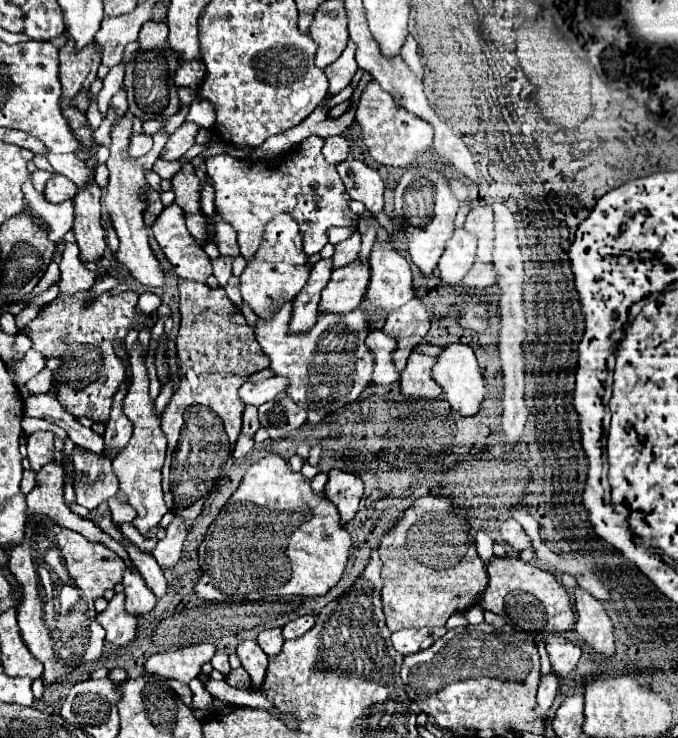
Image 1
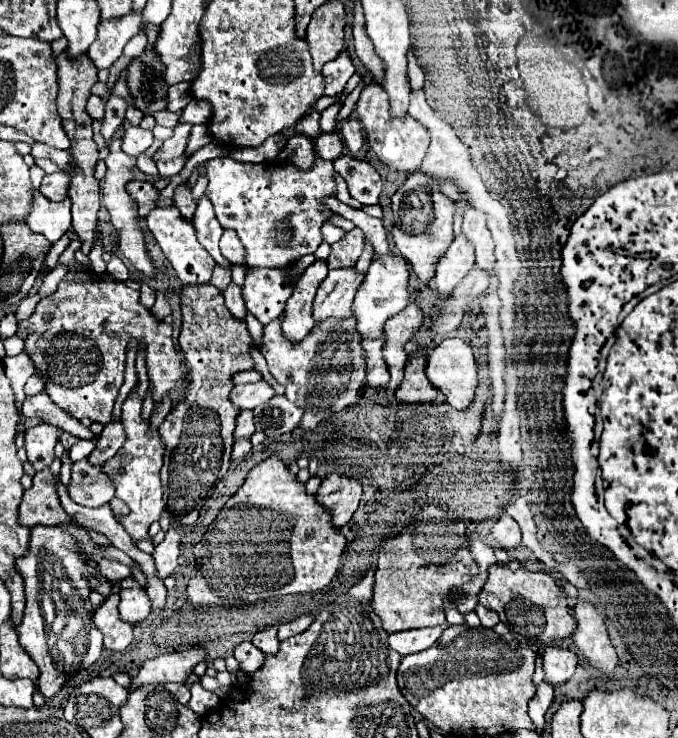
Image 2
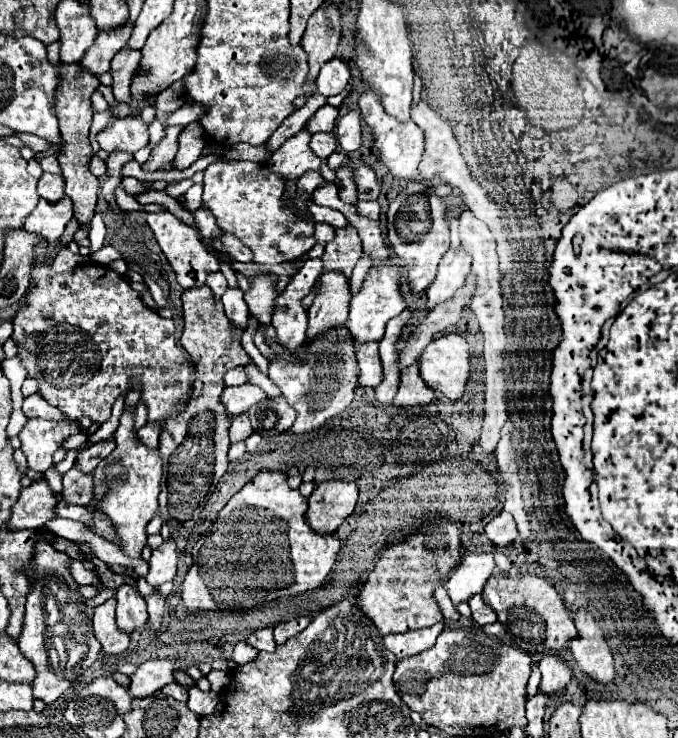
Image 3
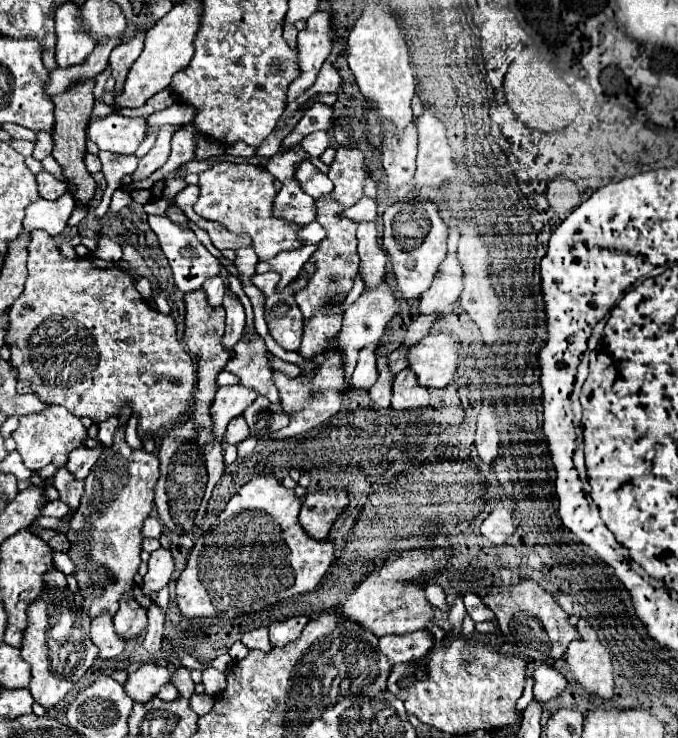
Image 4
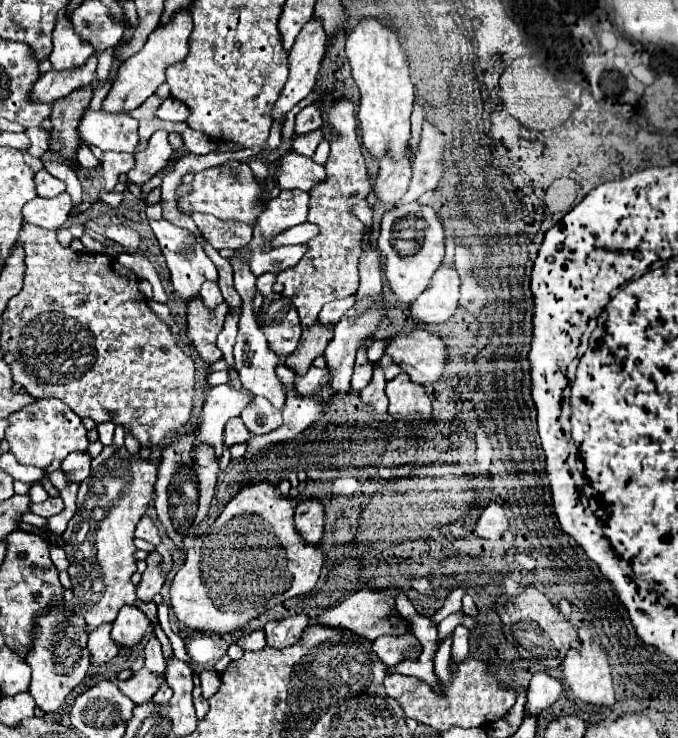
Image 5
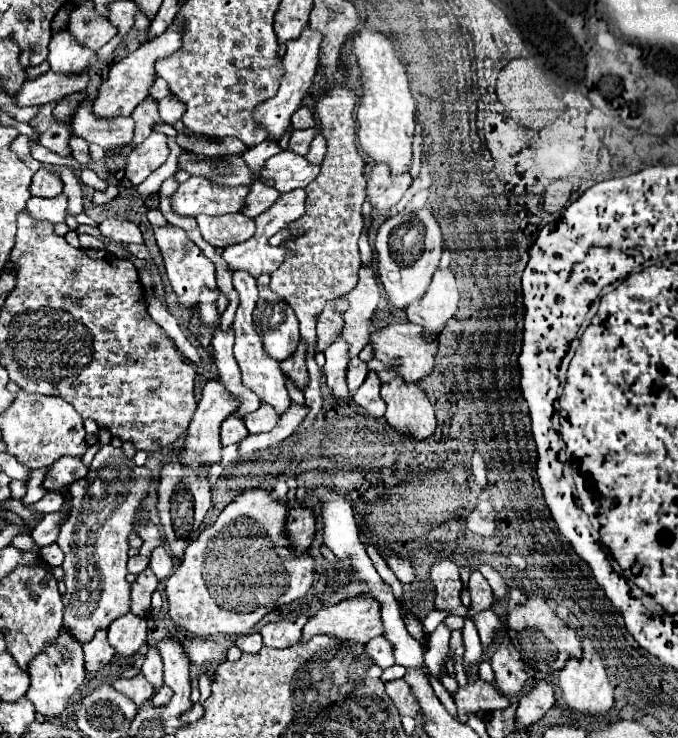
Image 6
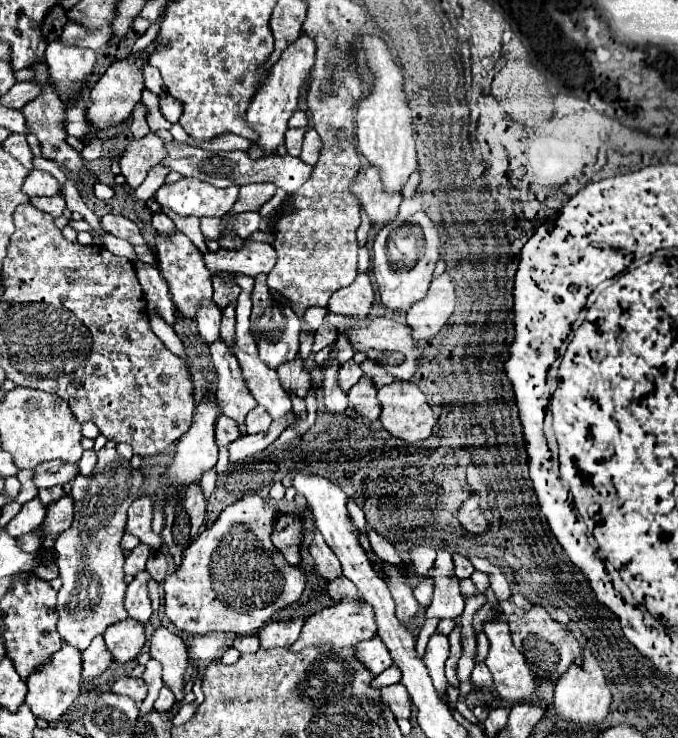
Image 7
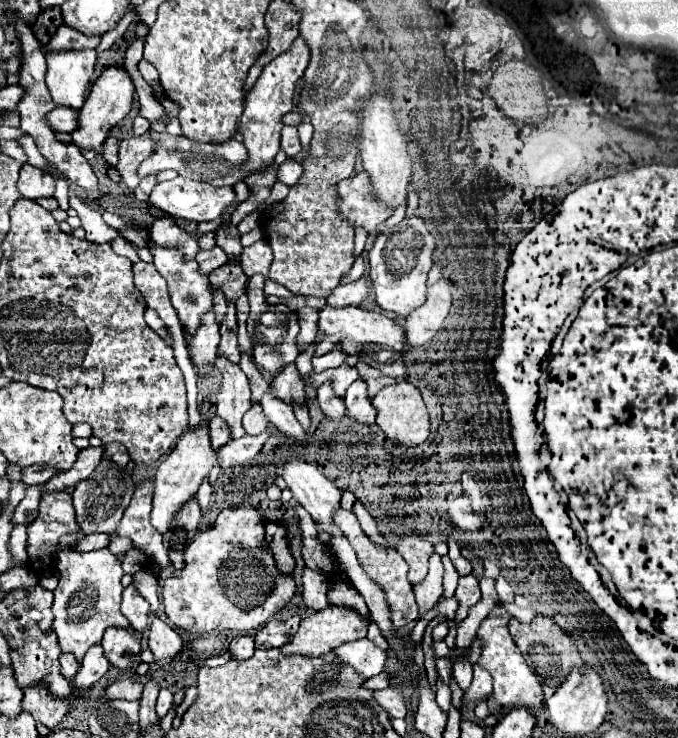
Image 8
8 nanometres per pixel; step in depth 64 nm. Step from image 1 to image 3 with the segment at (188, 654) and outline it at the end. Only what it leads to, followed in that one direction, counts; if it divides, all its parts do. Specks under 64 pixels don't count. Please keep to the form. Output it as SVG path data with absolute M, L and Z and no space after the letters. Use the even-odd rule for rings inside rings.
M148 660L138 666L138 670L132 674L130 694L134 698L144 698L148 694L154 694L162 686L176 682L174 672L180 670L178 662L172 660Z

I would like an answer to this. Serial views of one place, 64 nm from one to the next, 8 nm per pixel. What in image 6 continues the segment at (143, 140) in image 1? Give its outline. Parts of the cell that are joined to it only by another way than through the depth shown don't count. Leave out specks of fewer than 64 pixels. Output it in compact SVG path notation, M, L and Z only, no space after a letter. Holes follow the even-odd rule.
M80 106L76 118L70 122L72 134L84 138L86 142L98 144L104 150L116 150L132 146L134 120L128 118L98 118L90 106Z

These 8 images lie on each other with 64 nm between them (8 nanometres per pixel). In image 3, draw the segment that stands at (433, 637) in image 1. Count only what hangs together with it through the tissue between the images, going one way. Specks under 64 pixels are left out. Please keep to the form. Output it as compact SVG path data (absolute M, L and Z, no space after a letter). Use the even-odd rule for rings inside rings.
M440 622L430 628L410 630L410 632L402 632L402 634L388 634L388 636L384 636L384 644L390 652L396 654L398 660L402 660L406 656L414 656L414 654L428 650L444 628L446 628L444 622Z

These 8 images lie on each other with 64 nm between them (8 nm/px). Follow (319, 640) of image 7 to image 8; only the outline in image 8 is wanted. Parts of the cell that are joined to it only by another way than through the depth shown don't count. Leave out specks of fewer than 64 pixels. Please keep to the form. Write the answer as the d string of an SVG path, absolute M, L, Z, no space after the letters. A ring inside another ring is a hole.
M328 606L324 610L312 612L310 616L306 616L300 624L300 630L296 634L296 638L292 638L292 642L288 642L286 646L282 646L280 650L284 654L308 654L308 656L322 656L330 650L334 650L336 646L344 644L344 642L354 642L360 638L366 638L368 634L368 626L370 626L370 618L362 616L360 612L346 608L346 606Z

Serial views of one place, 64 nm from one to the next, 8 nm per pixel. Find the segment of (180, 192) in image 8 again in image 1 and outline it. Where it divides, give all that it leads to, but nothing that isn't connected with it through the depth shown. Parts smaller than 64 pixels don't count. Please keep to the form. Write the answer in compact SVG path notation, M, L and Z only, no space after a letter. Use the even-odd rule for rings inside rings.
M308 136L296 150L286 154L293 155L289 161L280 157L270 162L250 162L228 154L210 156L206 160L206 174L212 178L216 190L216 212L238 232L238 246L246 260L256 254L264 226L276 214L292 214L300 222L300 230L304 230L304 250L308 250L308 254L318 254L324 248L328 242L328 228L350 228L358 224L358 216L348 208L352 198L336 166L324 160L322 146L324 138Z

